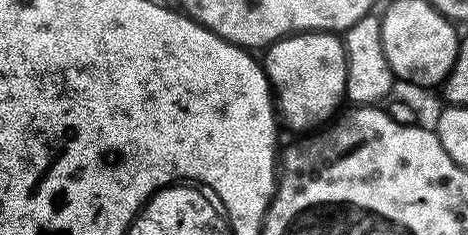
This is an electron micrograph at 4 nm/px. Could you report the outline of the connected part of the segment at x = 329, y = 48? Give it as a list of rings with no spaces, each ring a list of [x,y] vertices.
[[[303,31],[271,43],[265,54],[263,70],[275,96],[279,119],[285,127],[308,132],[325,123],[339,109],[337,106],[344,100],[347,80],[346,47],[339,35],[331,31]]]

